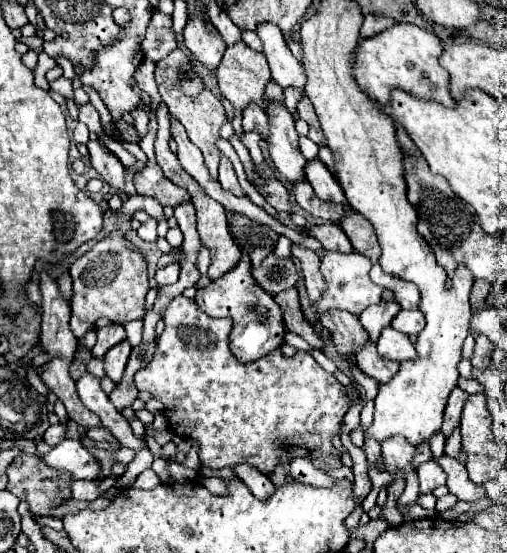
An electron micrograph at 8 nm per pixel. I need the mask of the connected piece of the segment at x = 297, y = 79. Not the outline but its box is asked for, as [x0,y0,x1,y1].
[256,22,306,96]

